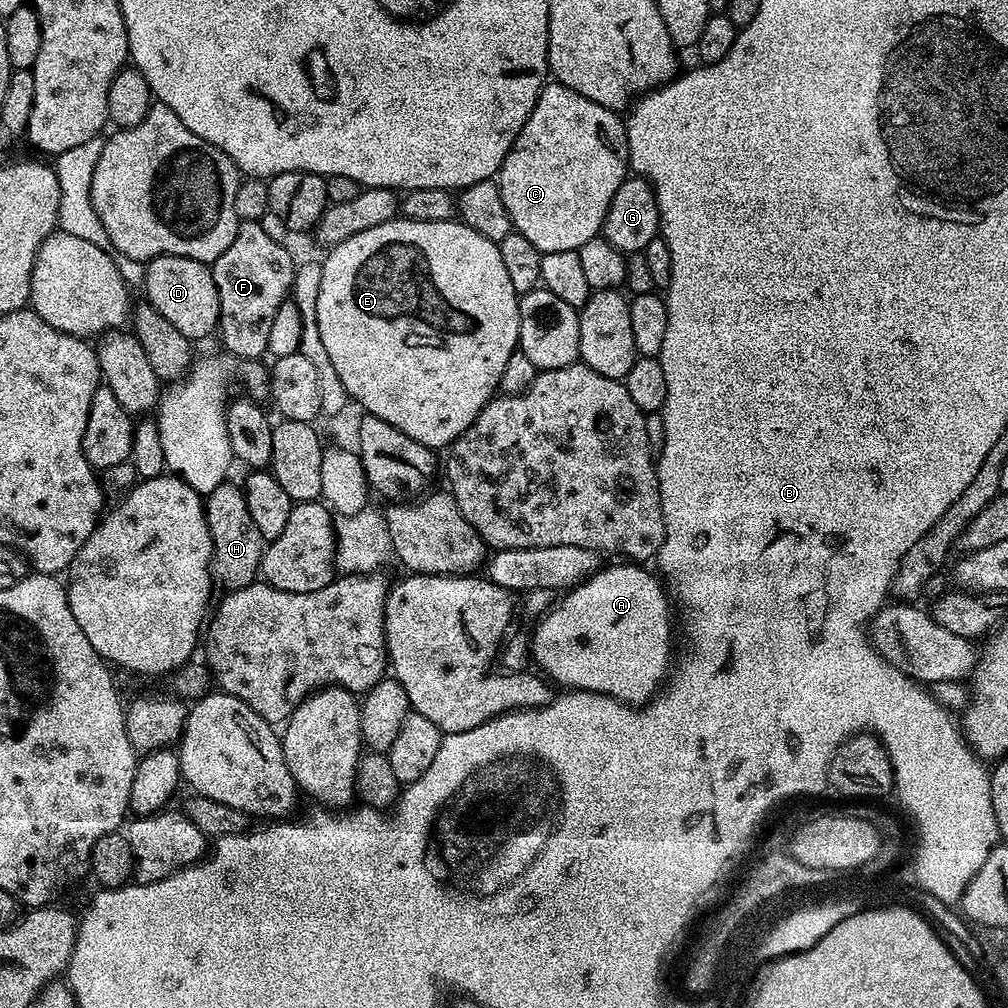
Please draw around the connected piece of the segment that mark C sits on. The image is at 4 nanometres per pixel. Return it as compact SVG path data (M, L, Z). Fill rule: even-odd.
M555 82L545 83L544 89L538 94L538 102L534 102L534 110L530 110L530 118L526 118L526 126L518 134L514 146L506 154L498 173L498 183L502 202L506 202L506 214L510 214L510 222L513 229L522 234L522 238L528 239L542 254L553 252L554 250L578 250L586 242L590 242L594 237L601 235L604 227L604 219L610 210L610 202L614 202L614 194L618 194L618 186L626 179L630 172L628 162L628 133L623 119L620 120L615 111L606 106L598 106L598 102L590 102L590 98L582 98L570 86L562 86Z

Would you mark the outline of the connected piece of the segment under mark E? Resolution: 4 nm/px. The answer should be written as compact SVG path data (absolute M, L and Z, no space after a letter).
M397 218L382 222L382 226L370 226L370 230L362 230L362 234L346 238L346 242L333 244L329 252L332 253L322 260L317 324L322 345L326 346L331 365L341 378L349 397L355 402L357 400L367 415L382 418L382 422L390 422L390 426L402 430L402 434L414 438L414 442L422 442L433 450L447 449L472 425L474 418L478 418L489 400L497 395L502 370L506 370L506 361L510 359L510 354L517 352L520 343L520 302L518 293L506 275L506 265L502 262L499 243L490 238L482 238L478 230L466 226L459 219L418 222Z

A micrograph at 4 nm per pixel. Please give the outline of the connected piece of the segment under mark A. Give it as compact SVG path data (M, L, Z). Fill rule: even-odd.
M636 562L620 563L624 564L597 568L581 584L567 589L552 607L540 616L536 624L537 628L532 628L530 632L530 660L533 665L537 664L541 668L539 671L553 685L561 684L561 689L597 692L613 696L623 704L643 706L661 691L662 685L669 679L670 669L674 664L674 659L672 660L673 601L661 577L655 571L647 572L644 569L647 567Z

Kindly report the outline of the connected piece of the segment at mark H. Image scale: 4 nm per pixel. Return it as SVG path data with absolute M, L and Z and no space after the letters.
M225 482L218 485L213 492L207 493L204 500L204 513L212 539L213 581L224 590L233 592L257 583L260 563L264 557L266 541L254 524L250 510L247 509L243 487L239 483Z

